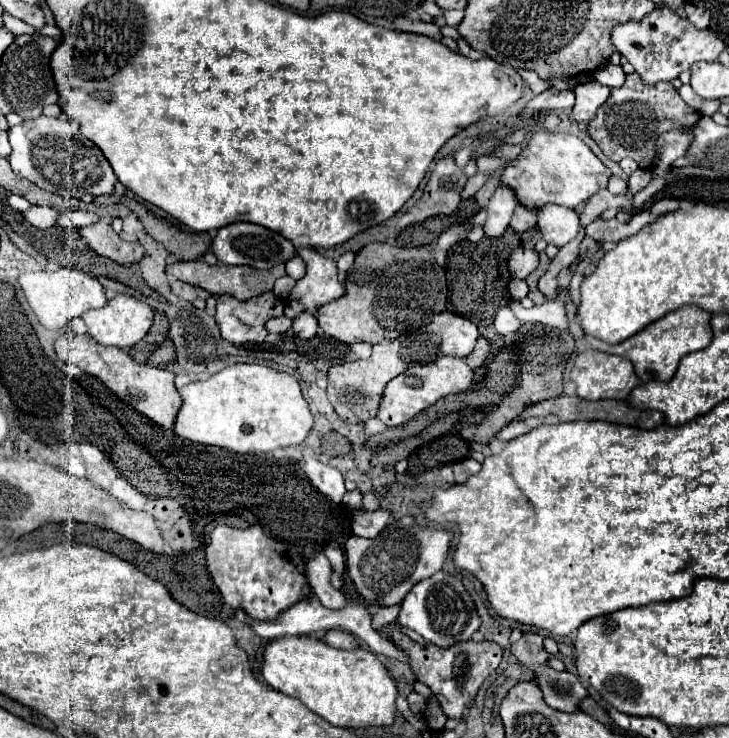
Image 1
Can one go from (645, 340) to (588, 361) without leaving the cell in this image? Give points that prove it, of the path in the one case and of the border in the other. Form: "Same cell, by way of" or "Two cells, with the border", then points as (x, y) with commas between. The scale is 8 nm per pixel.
Two cells, with the border (588, 347), (596, 351), (629, 359), (641, 383)

